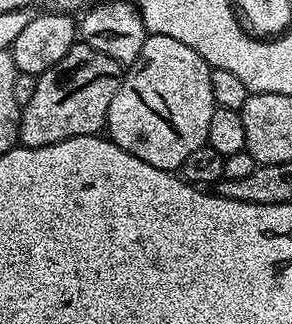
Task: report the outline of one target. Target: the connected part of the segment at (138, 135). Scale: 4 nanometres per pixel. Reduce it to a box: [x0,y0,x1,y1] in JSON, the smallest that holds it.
[105,35,216,172]

